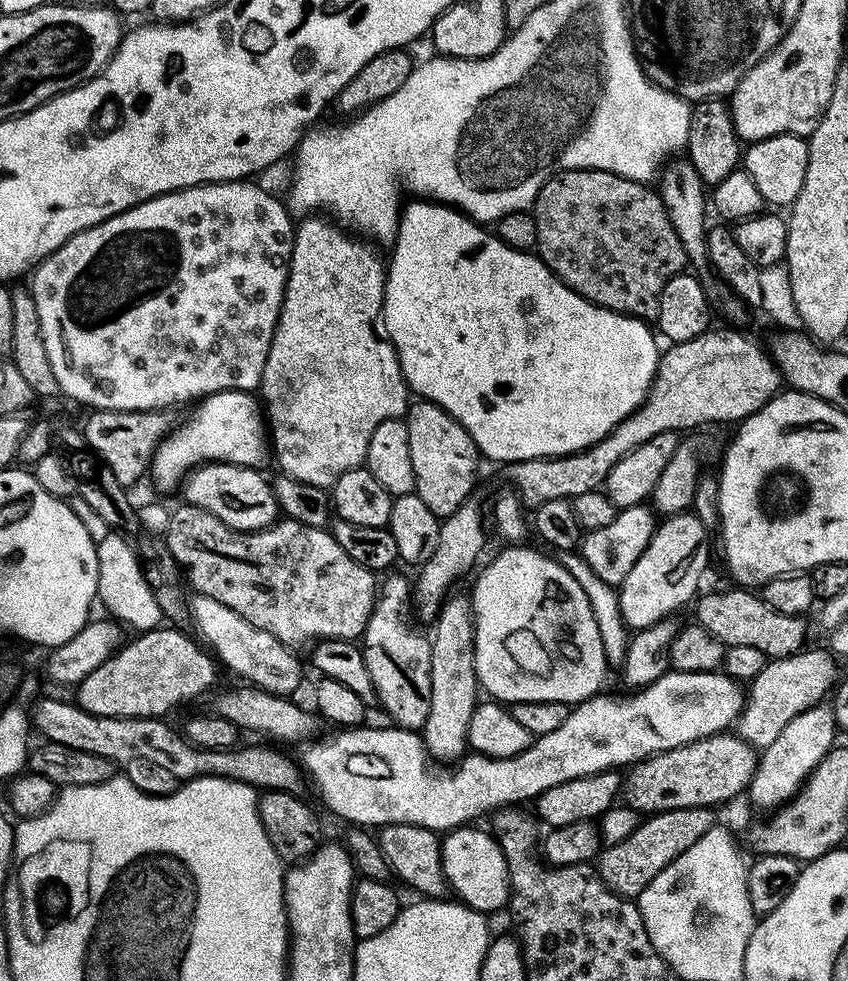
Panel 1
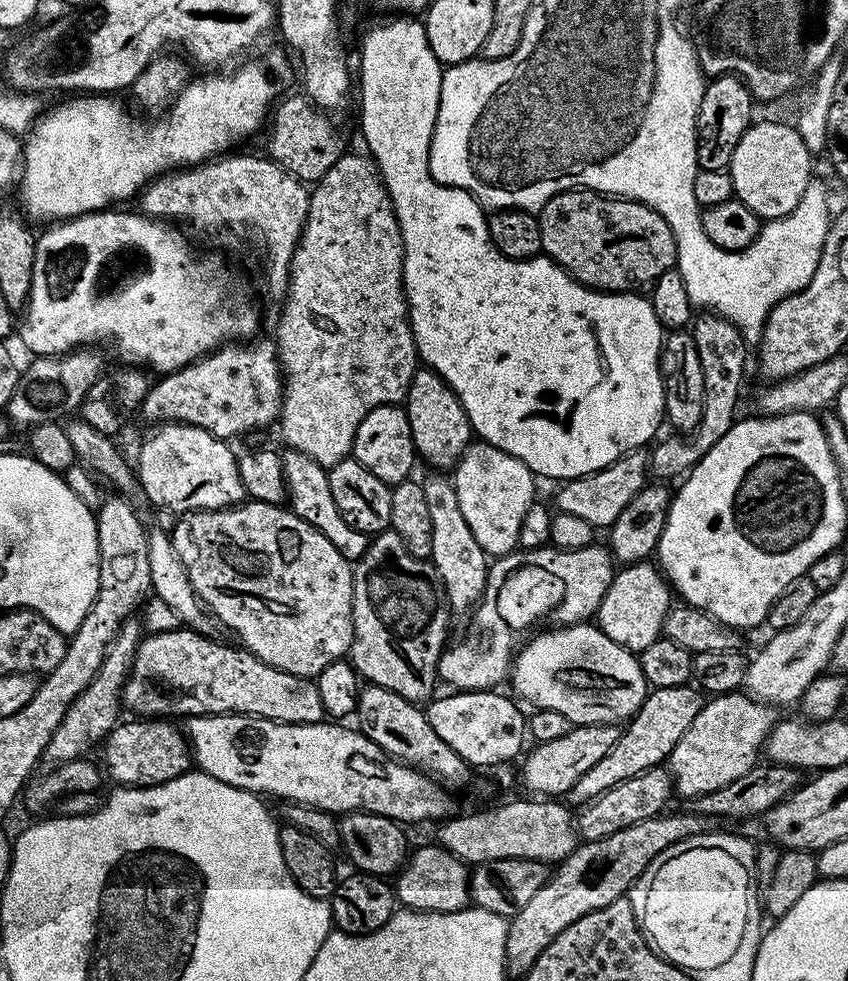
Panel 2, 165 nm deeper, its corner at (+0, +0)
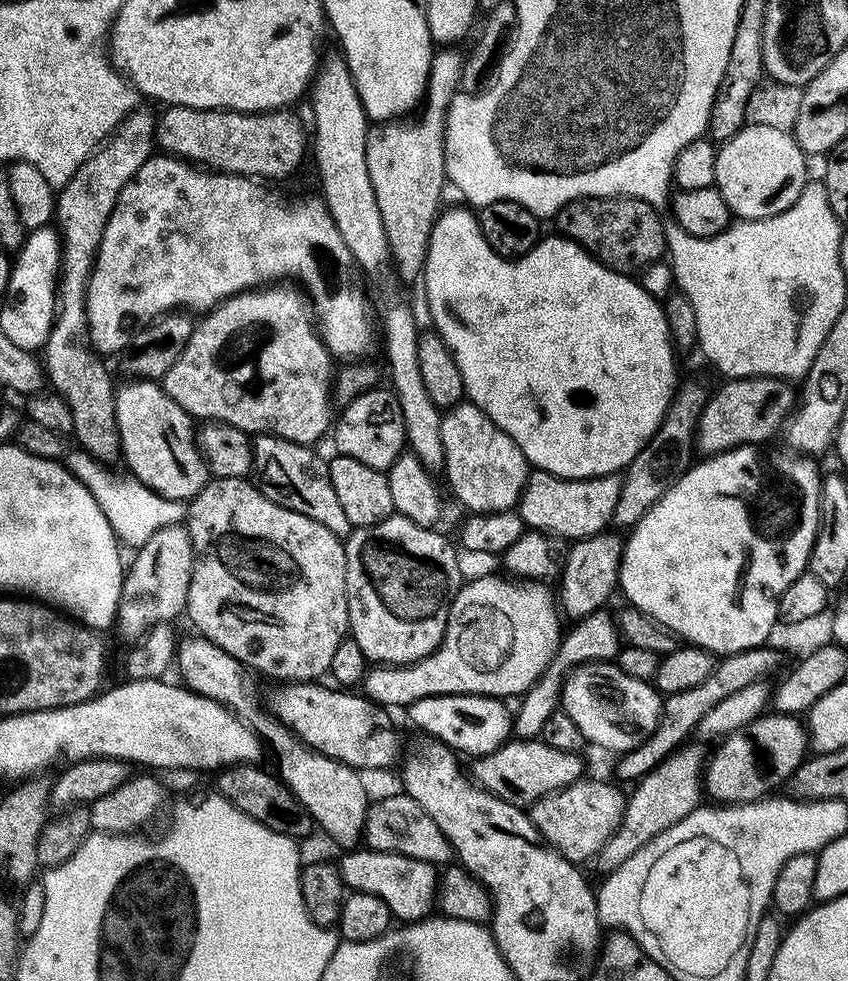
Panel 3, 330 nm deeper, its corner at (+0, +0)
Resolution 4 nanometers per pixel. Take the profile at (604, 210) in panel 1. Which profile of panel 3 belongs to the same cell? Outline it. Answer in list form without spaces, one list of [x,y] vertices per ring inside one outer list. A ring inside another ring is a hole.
[[[587,196],[560,207],[554,217],[555,231],[582,245],[610,270],[639,274],[666,252],[666,224],[656,212],[659,212],[657,205],[632,196]]]

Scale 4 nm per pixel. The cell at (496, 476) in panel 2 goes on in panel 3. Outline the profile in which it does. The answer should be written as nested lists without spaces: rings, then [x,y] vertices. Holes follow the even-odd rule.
[[[464,400],[443,413],[442,444],[444,452],[444,475],[453,494],[464,504],[469,513],[505,512],[513,509],[524,492],[530,475],[530,465],[518,444],[500,427],[491,422],[484,411],[471,401]]]

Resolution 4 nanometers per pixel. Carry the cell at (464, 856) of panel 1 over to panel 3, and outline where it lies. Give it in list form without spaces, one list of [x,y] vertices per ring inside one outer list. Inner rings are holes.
[[[367,846],[345,851],[341,856],[344,857],[338,860],[338,867],[345,889],[382,898],[382,902],[390,906],[397,921],[415,922],[425,919],[433,911],[431,908],[434,908],[438,900],[437,865],[427,864],[418,858],[406,858],[402,854],[374,852]]]

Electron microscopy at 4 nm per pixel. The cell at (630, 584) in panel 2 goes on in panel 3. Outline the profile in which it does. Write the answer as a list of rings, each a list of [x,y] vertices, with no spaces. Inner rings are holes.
[[[601,610],[590,614],[584,620],[575,621],[572,629],[563,633],[558,650],[550,662],[550,666],[530,686],[523,696],[519,697],[520,709],[515,709],[512,721],[512,730],[520,738],[539,737],[542,726],[546,726],[546,720],[550,714],[554,714],[561,707],[562,693],[564,690],[564,679],[569,672],[582,664],[594,664],[597,662],[615,661],[622,647],[620,630],[616,627],[613,613],[608,610]]]

